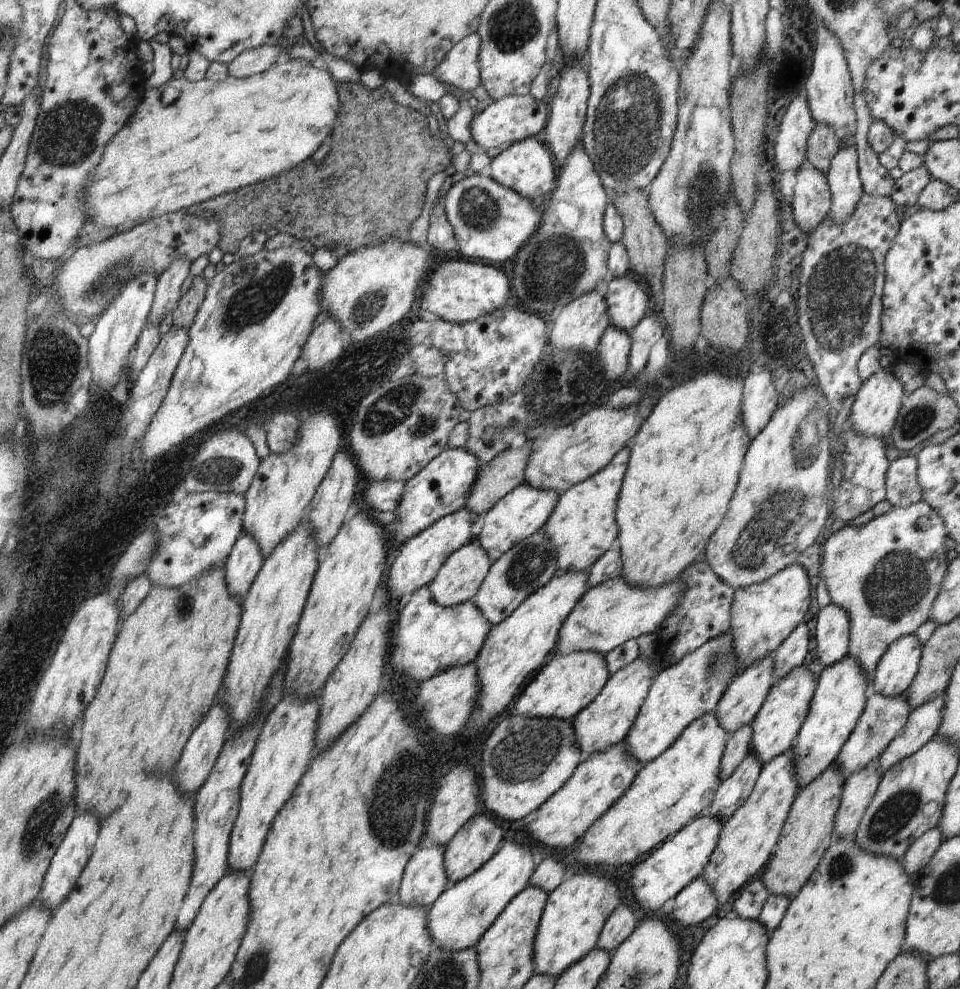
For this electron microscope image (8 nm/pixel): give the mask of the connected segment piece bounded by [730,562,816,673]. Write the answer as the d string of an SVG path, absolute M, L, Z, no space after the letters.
M798 562L782 569L764 582L735 589L730 609L730 632L740 673L771 656L799 624L807 621L813 612L810 585L816 580L816 571L812 572L814 576L808 576L810 570Z

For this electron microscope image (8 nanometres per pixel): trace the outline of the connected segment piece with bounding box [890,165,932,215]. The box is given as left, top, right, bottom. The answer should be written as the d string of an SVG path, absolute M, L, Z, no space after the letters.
M922 165L920 168L904 173L899 179L895 180L890 198L903 215L917 208L920 193L931 178L927 168Z

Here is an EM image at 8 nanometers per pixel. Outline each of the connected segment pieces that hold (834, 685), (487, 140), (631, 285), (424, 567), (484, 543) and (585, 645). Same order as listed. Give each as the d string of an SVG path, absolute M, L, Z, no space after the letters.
M846 655L832 666L824 667L816 681L808 712L792 746L799 792L832 765L855 729L867 703L867 680L857 659Z
M510 95L495 100L487 108L474 115L470 123L470 132L475 142L484 150L510 144L536 136L542 132L549 115L548 101L539 101L532 95Z
M621 276L606 283L603 293L609 316L609 324L629 332L650 312L648 294L630 278Z
M462 508L451 515L437 520L431 527L423 530L420 534L412 537L400 546L400 553L386 574L386 584L390 590L390 598L400 598L398 604L401 604L415 590L426 586L434 580L438 574L442 563L458 549L461 549L466 543L470 542L470 527L478 520L478 515L471 513L468 509Z
M526 482L514 487L514 490L499 499L494 508L486 513L484 526L482 526L476 543L484 549L492 563L496 562L515 544L542 530L558 502L558 497L559 493L557 492L540 490L531 487Z
M618 577L588 588L559 626L555 642L557 654L590 650L605 655L627 640L654 632L678 604L681 595L678 580L679 578L661 587L643 589L633 587Z

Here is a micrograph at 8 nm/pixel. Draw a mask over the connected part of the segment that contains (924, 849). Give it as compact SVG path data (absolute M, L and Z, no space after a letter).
M934 827L918 837L904 854L901 865L907 875L913 876L917 870L924 867L925 864L934 856L936 850L944 840L941 830Z

